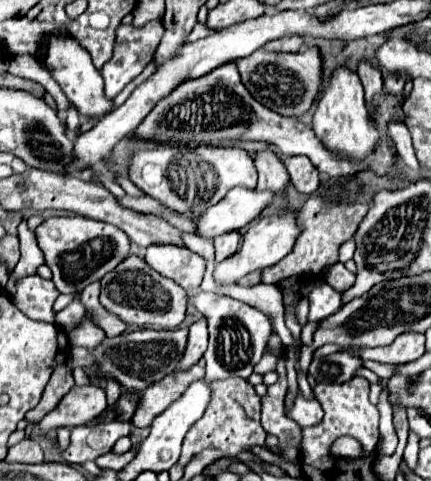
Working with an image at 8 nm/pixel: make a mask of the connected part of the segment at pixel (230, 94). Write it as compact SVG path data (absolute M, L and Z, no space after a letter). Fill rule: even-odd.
M223 64L223 68L215 68L215 72L201 76L199 80L187 80L187 84L179 84L175 92L169 92L155 108L143 118L143 122L135 130L135 138L139 140L173 140L173 144L221 144L221 142L263 142L271 148L279 148L285 156L307 156L321 174L331 178L351 176L361 170L373 170L379 176L389 174L391 156L395 154L393 142L383 138L383 144L375 148L375 152L359 166L353 166L347 158L339 158L331 154L321 140L313 134L311 126L295 118L285 118L263 104L259 104L243 86L237 64Z

